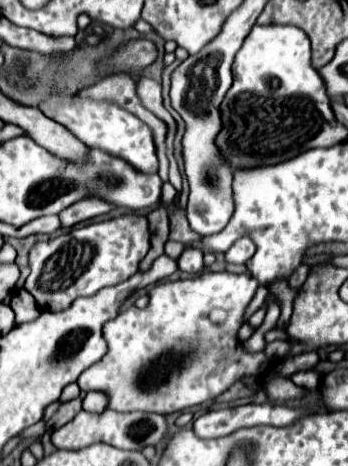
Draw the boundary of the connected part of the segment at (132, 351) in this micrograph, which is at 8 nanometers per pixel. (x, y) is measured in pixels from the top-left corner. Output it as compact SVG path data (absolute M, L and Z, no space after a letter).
M203 273L195 279L165 281L155 285L149 295L149 305L137 309L131 305L127 311L121 311L115 319L107 321L103 327L103 337L107 341L107 355L85 369L77 383L81 391L101 391L109 397L109 409L129 413L129 411L147 411L169 415L175 411L189 409L193 405L215 399L227 391L233 383L249 377L261 375L269 367L269 357L265 351L249 353L239 341L239 329L243 325L245 309L255 297L257 283L253 277L241 273Z

